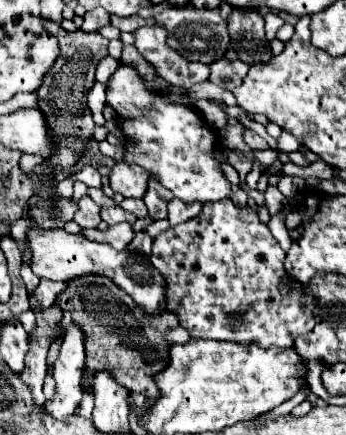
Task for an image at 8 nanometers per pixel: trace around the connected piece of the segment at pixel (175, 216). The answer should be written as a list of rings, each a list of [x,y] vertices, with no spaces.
[[[173,198],[171,204],[169,204],[169,222],[171,222],[171,226],[177,226],[181,222],[187,222],[187,220],[195,218],[199,214],[199,210],[201,210],[199,202],[195,202],[195,204],[183,204],[181,200]]]

